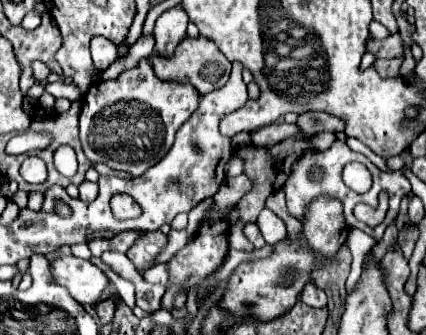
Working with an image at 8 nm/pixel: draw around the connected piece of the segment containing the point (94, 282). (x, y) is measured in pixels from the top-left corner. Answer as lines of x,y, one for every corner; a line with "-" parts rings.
78,257
56,259
52,263
52,275
82,305
96,305
100,293
110,285
110,279
100,267

